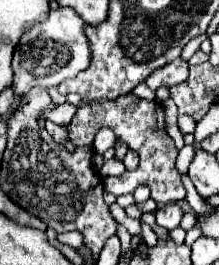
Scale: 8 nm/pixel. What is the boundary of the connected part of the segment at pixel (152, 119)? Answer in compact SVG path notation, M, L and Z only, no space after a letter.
M130 93L130 95L122 95L118 99L112 99L112 101L96 101L96 103L80 105L68 127L46 123L46 131L60 145L66 145L68 141L74 145L92 145L94 135L102 127L110 127L120 141L126 141L126 145L130 149L138 151L138 155L140 155L140 165L136 171L122 173L120 177L106 177L104 179L106 191L110 191L114 195L122 195L122 193L134 193L134 189L140 185L148 185L152 191L152 199L162 205L172 203L172 201L180 201L186 197L186 189L184 189L180 173L174 165L176 157L178 157L178 149L176 149L172 137L166 133L164 109L160 103L138 99L136 95Z

